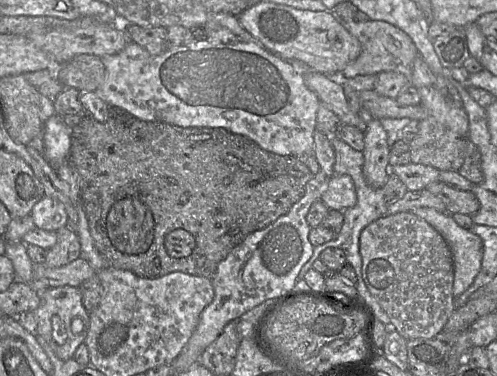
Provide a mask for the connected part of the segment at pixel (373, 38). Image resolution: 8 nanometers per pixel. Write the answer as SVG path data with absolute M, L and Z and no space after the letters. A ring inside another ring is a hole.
M381 20L341 21L341 23L361 44L360 55L342 70L339 77L341 80L394 71L405 75L411 81L413 63L419 52L412 39L404 31Z

